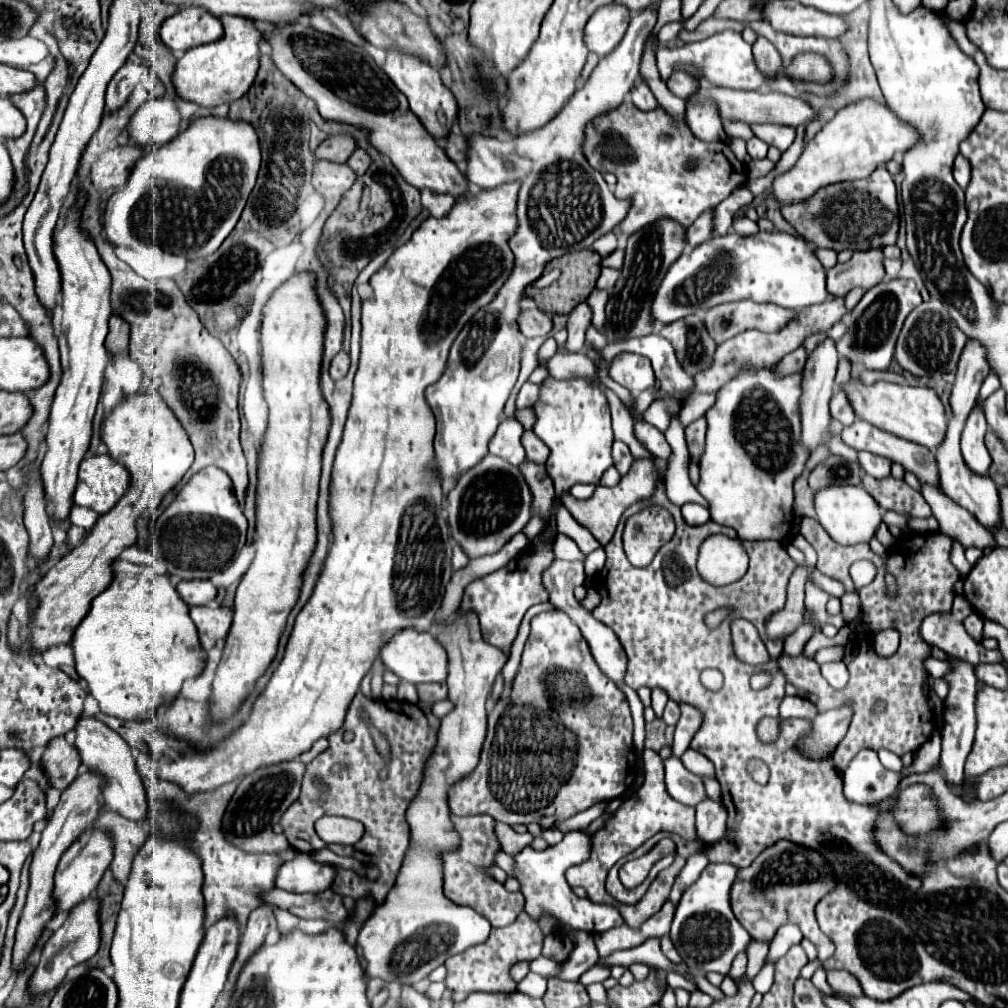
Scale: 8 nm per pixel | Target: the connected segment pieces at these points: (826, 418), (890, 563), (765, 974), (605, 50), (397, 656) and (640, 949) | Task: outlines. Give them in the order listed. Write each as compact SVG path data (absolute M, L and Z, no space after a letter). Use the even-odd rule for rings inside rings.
M826 337L824 341L820 341L816 345L816 349L810 353L804 369L802 369L802 395L800 395L800 417L802 417L802 445L808 451L814 451L820 445L826 445L830 453L834 455L842 455L848 459L856 459L856 451L852 447L848 447L840 435L830 435L828 427L830 427L830 409L828 403L832 399L834 393L834 375L836 375L836 367L838 367L838 351L836 351L836 343Z
M804 517L800 521L800 533L806 537L806 541L816 549L818 553L818 571L838 579L846 585L846 591L854 591L854 583L850 577L850 565L860 559L868 559L876 565L876 577L870 585L860 589L860 599L862 599L862 637L860 637L860 647L858 655L848 665L850 669L850 681L848 687L842 691L830 689L826 679L820 675L818 663L812 659L806 659L804 655L790 657L786 653L780 653L776 659L778 669L784 673L786 681L794 687L804 689L806 693L818 695L816 707L818 711L834 709L846 701L852 703L854 707L854 717L848 729L848 735L840 741L840 745L834 751L834 761L838 763L838 769L846 769L850 759L858 753L858 749L888 749L894 751L896 755L904 753L914 753L920 745L926 743L934 729L934 715L926 703L926 669L922 665L922 659L930 655L930 645L922 639L920 635L920 623L924 617L938 613L938 611L950 611L954 599L954 585L960 579L960 571L952 565L950 553L952 553L952 539L946 537L944 533L928 533L928 535L914 535L898 543L898 547L892 549L890 557L886 563L882 563L870 549L868 543L858 543L858 545L838 545L816 519ZM884 571L890 571L896 579L896 595L886 593L886 581L884 581ZM894 627L900 631L900 649L892 657L880 657L870 645L870 635L876 631ZM882 699L886 701L886 711L876 715L872 711L874 703Z
M768 963L762 967L762 971L752 979L752 985L758 993L766 993L770 987L772 987L772 981L774 981L774 965Z
M608 3L598 7L584 29L588 49L600 57L608 55L622 41L630 19L632 13L626 9L626 5Z
M404 629L388 645L382 647L380 657L390 671L394 671L400 679L410 681L410 683L446 681L446 675L448 675L446 651L430 633L418 633L418 631L412 631L412 629Z
M654 937L654 939L646 939L642 945L634 947L634 949L626 949L626 951L616 951L612 953L610 957L606 959L600 959L600 963L606 963L606 965L632 965L632 963L646 963L646 965L652 965L652 967L658 967L658 969L664 969L664 971L674 971L674 973L680 973L684 975L686 979L690 979L686 975L686 965L674 965L672 961L668 961L660 949L660 939Z

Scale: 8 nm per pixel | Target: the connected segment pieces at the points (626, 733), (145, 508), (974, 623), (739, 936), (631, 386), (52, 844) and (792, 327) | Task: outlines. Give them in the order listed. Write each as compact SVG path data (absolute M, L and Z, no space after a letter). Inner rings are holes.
M548 611L548 613L540 613L532 619L532 629L530 629L530 637L526 641L524 653L522 653L522 663L520 663L520 673L516 675L514 687L512 687L512 695L504 701L498 701L496 707L492 709L492 713L488 715L488 737L484 741L484 749L480 755L480 763L478 767L472 771L470 777L458 781L450 795L448 795L448 803L450 803L450 811L458 817L466 817L466 815L490 815L500 823L506 825L516 825L516 823L530 823L530 821L538 821L540 817L556 817L556 821L564 821L588 807L592 807L594 803L600 801L608 801L608 799L616 799L618 795L626 793L626 789L632 785L634 779L634 769L636 769L636 753L634 753L634 743L632 743L632 715L630 715L630 707L626 701L626 695L600 671L600 667L596 665L590 647L586 643L586 639L582 637L578 625L564 613L564 611Z
M156 391L150 395L126 397L120 405L116 405L116 409L112 409L102 423L102 441L106 443L110 457L128 469L130 489L114 505L114 509L98 519L94 529L86 533L84 541L66 553L38 581L36 595L40 605L32 615L32 649L38 653L72 639L76 627L90 611L92 599L100 595L102 589L110 587L114 579L112 563L124 549L136 543L136 521L144 513L154 515L158 511L164 495L182 481L194 461L194 449L184 427Z
M972 613L970 617L966 617L964 619L964 627L966 627L966 631L970 633L970 637L976 641L976 643L982 643L982 623L984 623L984 619L980 619L976 613Z
M710 863L700 875L700 879L684 891L678 903L670 929L670 939L682 961L690 969L700 969L706 973L718 971L722 975L728 975L734 957L738 953L744 953L752 941L748 931L738 923L730 909L730 887L736 879L736 873L738 867L734 865Z
M622 353L622 355L614 357L608 375L610 375L610 379L614 379L622 387L626 387L632 395L652 389L656 383L650 361L644 359L642 355L634 355L634 353ZM644 377L648 381L644 381Z
M86 771L84 775L80 775L74 785L70 785L70 789L66 789L66 793L62 793L60 803L56 805L46 829L42 831L42 841L38 845L38 849L34 851L34 859L30 865L30 889L28 889L28 897L26 897L26 905L22 909L22 917L18 921L18 929L16 929L16 943L14 943L14 951L12 951L12 969L16 973L20 973L22 969L26 969L28 965L28 955L32 953L36 941L40 939L42 931L46 929L48 921L56 915L56 901L54 901L54 871L56 865L62 857L62 853L76 841L76 837L96 821L98 817L98 809L102 807L102 777Z
M832 297L830 301L802 309L800 315L778 333L762 333L762 331L750 329L750 331L744 331L744 333L720 343L716 349L716 355L714 355L714 365L710 365L710 369L706 369L694 377L694 381L696 381L694 391L716 393L720 387L724 387L728 381L732 381L742 371L744 365L762 369L762 367L770 367L770 365L778 363L786 353L792 353L794 349L798 349L806 341L806 337L816 335L816 333L826 333L834 323L838 323L844 317L844 313L846 313L844 297Z

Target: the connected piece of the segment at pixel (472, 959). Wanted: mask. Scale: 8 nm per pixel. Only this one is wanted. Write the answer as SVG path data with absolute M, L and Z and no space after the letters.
M520 913L514 923L508 927L492 929L486 943L474 945L454 957L448 957L446 961L446 987L454 1001L464 1001L474 991L516 991L516 981L510 975L510 969L518 961L532 961L540 957L544 943L544 935L540 927L534 923L534 919L528 913Z

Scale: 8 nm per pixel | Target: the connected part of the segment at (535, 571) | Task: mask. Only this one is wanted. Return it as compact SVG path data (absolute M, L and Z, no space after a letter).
M542 543L542 545L532 545L532 549L524 551L518 561L510 561L506 567L476 579L470 583L464 591L462 599L462 609L464 611L476 611L480 615L480 625L482 625L482 635L484 639L498 647L504 653L510 653L510 647L518 635L520 623L524 613L534 605L534 603L544 603L548 601L548 591L542 585L542 573L548 569L548 565L556 559L552 551L554 543Z

